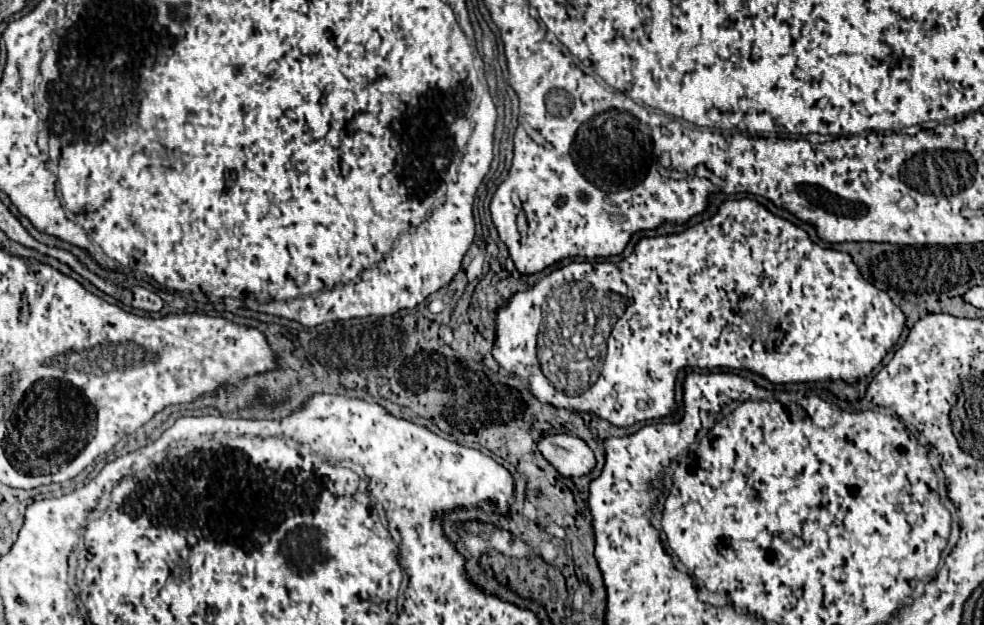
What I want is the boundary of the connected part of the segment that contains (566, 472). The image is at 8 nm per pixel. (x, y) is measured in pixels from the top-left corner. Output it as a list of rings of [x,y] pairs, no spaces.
[[[554,433],[538,441],[540,453],[564,477],[580,477],[594,469],[596,459],[590,447],[576,435]]]

